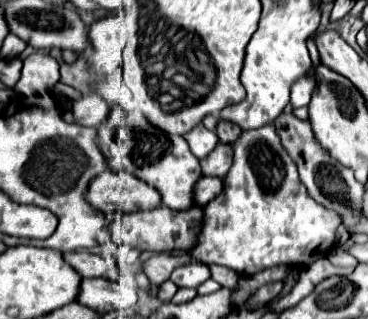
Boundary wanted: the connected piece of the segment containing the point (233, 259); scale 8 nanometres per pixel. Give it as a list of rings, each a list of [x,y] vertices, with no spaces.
[[[264,125],[254,131],[244,131],[234,145],[234,163],[224,179],[224,191],[204,205],[204,237],[192,255],[202,263],[216,263],[234,269],[238,275],[254,275],[258,271],[288,265],[288,267],[308,267],[314,257],[326,257],[336,243],[336,229],[340,217],[330,209],[318,205],[302,185],[294,161],[288,157],[272,125]]]

